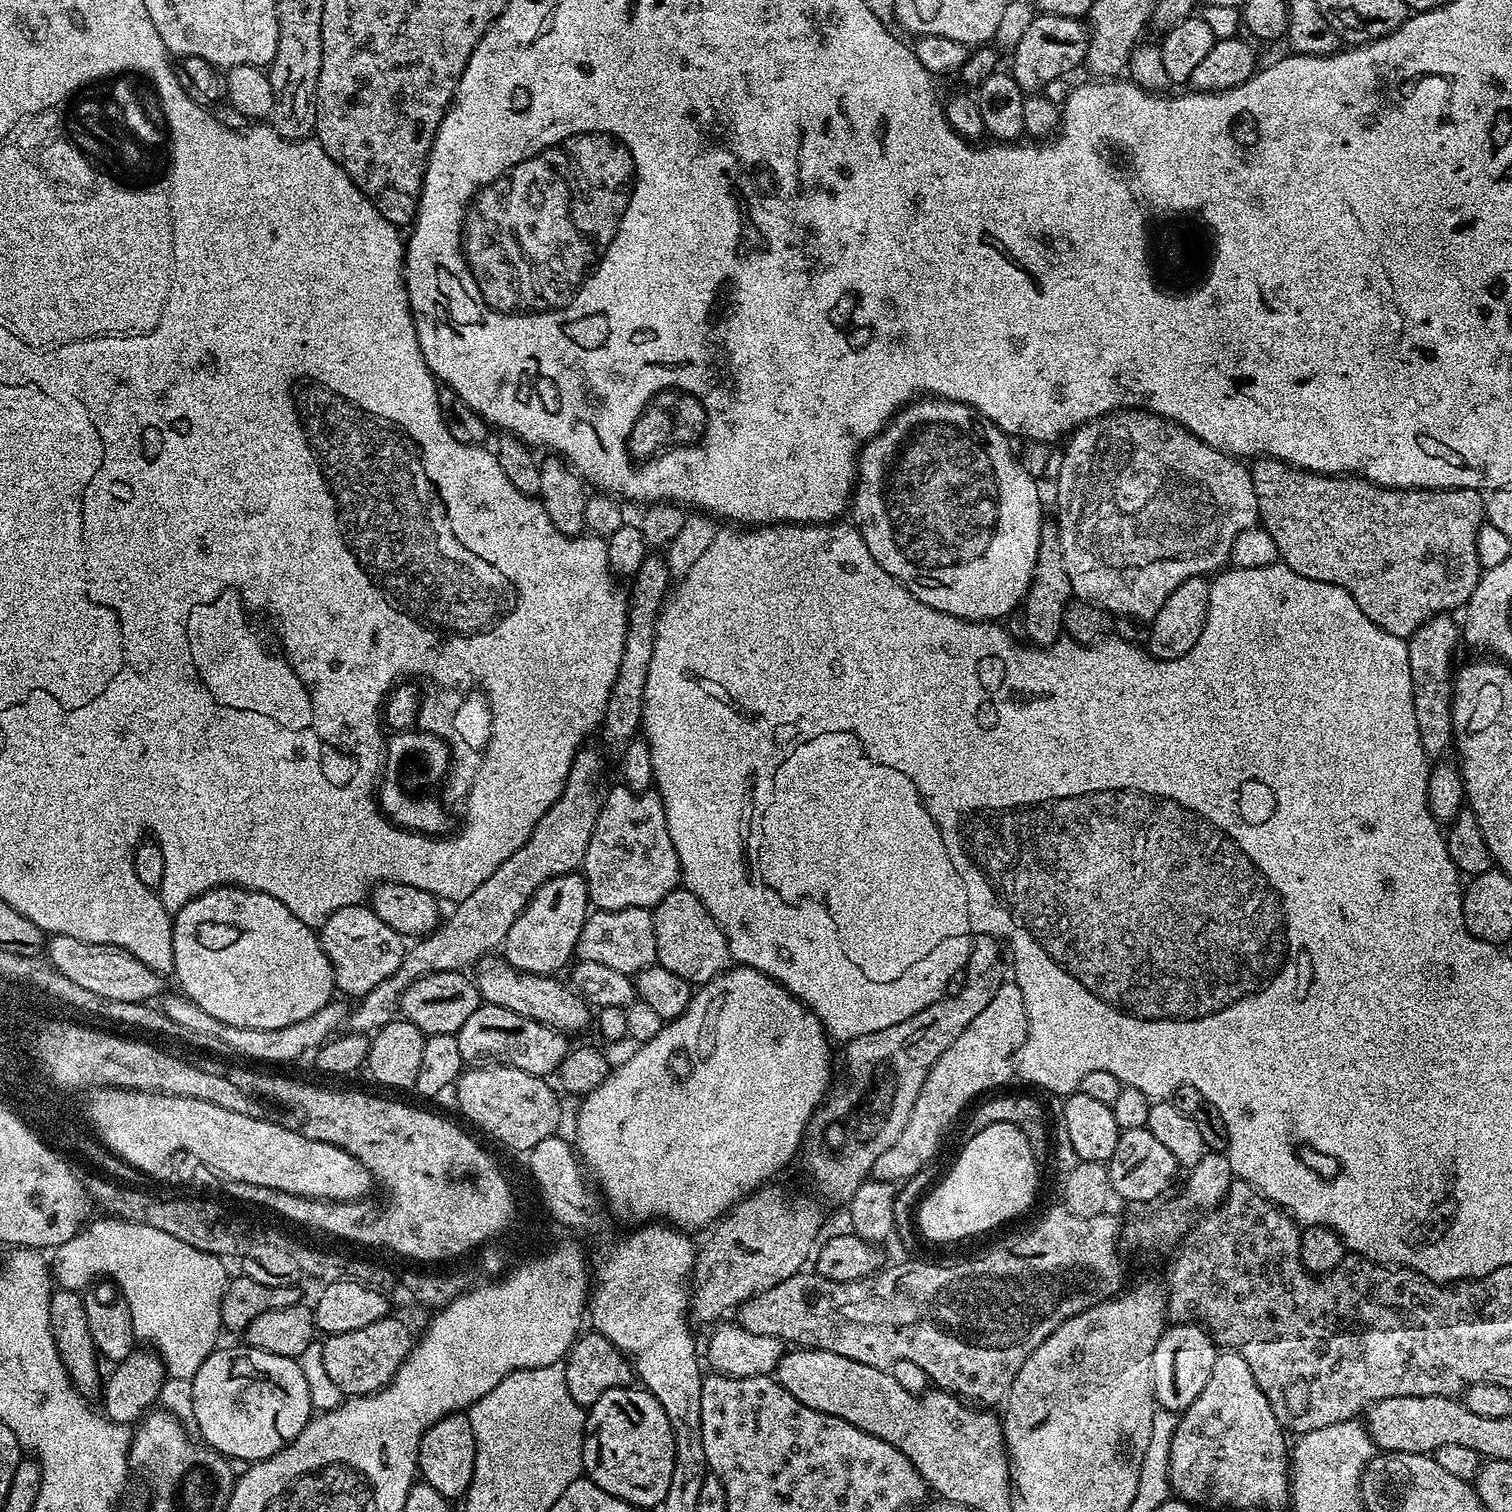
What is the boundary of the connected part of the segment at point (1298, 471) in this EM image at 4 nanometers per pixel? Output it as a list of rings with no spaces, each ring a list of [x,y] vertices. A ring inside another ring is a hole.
[[[1260,458],[1251,465],[1250,471],[1254,482],[1256,495],[1256,511],[1259,527],[1274,540],[1277,547],[1279,563],[1285,564],[1294,574],[1302,574],[1302,578],[1314,578],[1314,582],[1326,582],[1346,590],[1354,602],[1358,602],[1358,610],[1374,622],[1386,634],[1409,637],[1424,625],[1424,621],[1432,616],[1452,614],[1463,609],[1468,603],[1470,594],[1474,594],[1474,586],[1478,586],[1482,571],[1476,553],[1476,542],[1480,525],[1485,523],[1485,497],[1475,488],[1383,488],[1381,484],[1372,484],[1362,476],[1345,474],[1343,476],[1320,476],[1316,472],[1304,472],[1301,468],[1294,468],[1282,460]]]

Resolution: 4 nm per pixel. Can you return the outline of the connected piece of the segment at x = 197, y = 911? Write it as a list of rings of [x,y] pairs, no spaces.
[[[231,886],[209,888],[177,910],[172,932],[172,972],[180,983],[179,991],[206,1010],[210,1018],[218,1018],[218,1022],[258,1030],[278,1030],[282,1026],[294,1026],[294,1022],[302,1022],[302,1018],[310,1018],[310,1014],[322,1010],[322,1006],[333,1003],[332,964],[320,948],[319,935],[313,925],[294,918],[294,914],[290,914],[278,898],[270,898],[270,894]]]

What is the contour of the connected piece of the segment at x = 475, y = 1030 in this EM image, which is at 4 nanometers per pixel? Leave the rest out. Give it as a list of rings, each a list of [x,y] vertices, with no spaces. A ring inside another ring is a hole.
[[[481,1003],[480,1008],[474,1010],[474,1014],[466,1018],[466,1022],[462,1022],[454,1035],[465,1065],[505,1064],[526,1070],[526,1074],[545,1078],[551,1077],[551,1072],[553,1075],[559,1069],[562,1058],[566,1058],[570,1047],[569,1037],[561,1029],[522,1018],[509,1008],[486,1003]]]

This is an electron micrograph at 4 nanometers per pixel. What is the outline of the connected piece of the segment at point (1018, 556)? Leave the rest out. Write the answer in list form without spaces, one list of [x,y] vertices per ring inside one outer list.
[[[917,398],[905,404],[896,413],[891,424],[875,436],[867,440],[860,450],[856,461],[856,479],[850,501],[850,520],[860,531],[860,537],[866,542],[874,562],[896,579],[918,602],[930,606],[936,612],[957,616],[963,620],[979,620],[981,622],[1000,622],[1013,611],[1021,607],[1024,595],[1034,574],[1034,566],[1038,558],[1040,545],[1040,526],[1045,523],[1046,516],[1040,509],[1040,492],[1036,489],[1037,481],[1023,466],[1023,463],[1012,453],[1013,441],[994,422],[987,420],[982,413],[975,412],[969,404],[957,400],[941,400],[939,398]]]

